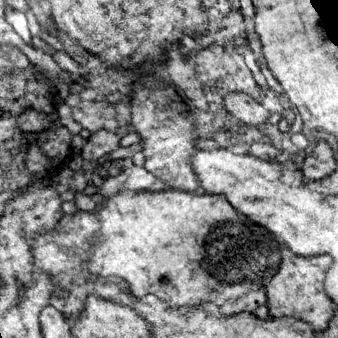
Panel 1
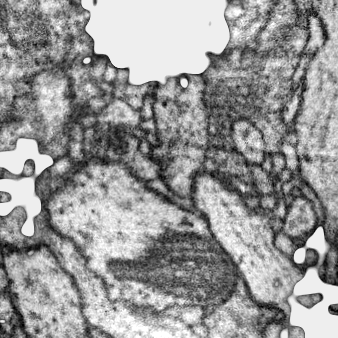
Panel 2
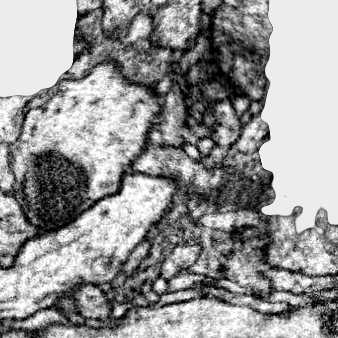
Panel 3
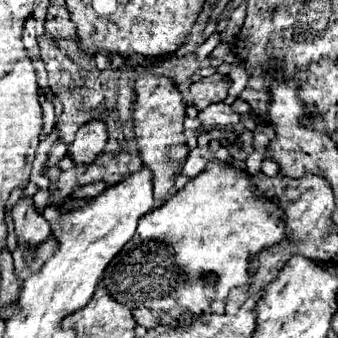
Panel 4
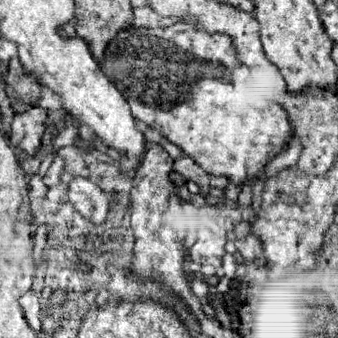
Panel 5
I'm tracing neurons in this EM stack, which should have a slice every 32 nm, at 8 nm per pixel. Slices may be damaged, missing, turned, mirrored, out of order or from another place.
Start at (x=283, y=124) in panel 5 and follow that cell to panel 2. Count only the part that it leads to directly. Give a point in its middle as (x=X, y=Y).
(x=110, y=221)

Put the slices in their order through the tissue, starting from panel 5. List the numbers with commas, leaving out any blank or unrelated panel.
5, 2, 4, 1, 3

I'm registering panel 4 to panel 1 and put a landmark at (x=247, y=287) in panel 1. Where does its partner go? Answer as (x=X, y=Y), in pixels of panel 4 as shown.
(x=146, y=304)

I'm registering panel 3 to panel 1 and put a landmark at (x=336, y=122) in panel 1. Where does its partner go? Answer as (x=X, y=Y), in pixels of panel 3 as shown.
(x=126, y=337)

